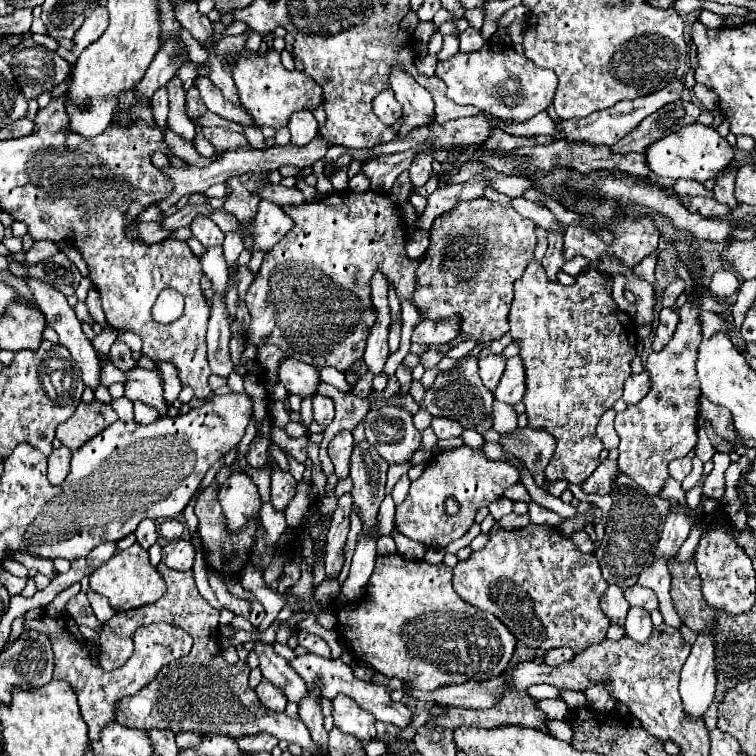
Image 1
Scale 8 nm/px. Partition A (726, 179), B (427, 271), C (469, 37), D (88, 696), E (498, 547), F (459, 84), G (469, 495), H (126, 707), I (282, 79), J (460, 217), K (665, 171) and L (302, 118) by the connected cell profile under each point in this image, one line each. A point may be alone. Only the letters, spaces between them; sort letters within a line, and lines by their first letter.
A
B J
C
D
E
F
G
H
I
K
L

